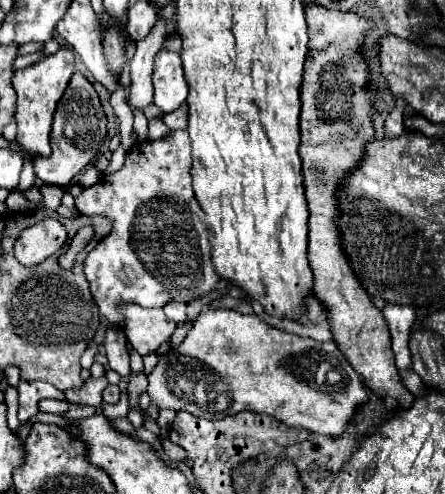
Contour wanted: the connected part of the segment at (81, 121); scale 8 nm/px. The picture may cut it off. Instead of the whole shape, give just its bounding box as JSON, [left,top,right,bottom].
[33,73,107,187]

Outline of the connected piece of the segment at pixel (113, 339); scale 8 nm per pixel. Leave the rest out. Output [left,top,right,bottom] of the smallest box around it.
[105,327,131,377]

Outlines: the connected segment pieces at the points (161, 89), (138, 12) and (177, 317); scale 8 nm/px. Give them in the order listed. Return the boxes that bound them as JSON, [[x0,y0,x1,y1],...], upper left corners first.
[[153,51,189,113],[127,1,155,41],[163,301,187,323]]

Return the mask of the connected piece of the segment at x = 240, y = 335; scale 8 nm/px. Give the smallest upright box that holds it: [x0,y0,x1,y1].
[149,309,367,437]

